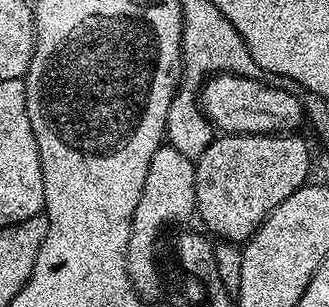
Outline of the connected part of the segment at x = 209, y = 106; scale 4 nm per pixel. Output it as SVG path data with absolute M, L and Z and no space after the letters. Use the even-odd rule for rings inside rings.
M213 74L205 81L198 101L205 118L224 134L290 134L306 122L304 104L297 95L237 74Z

